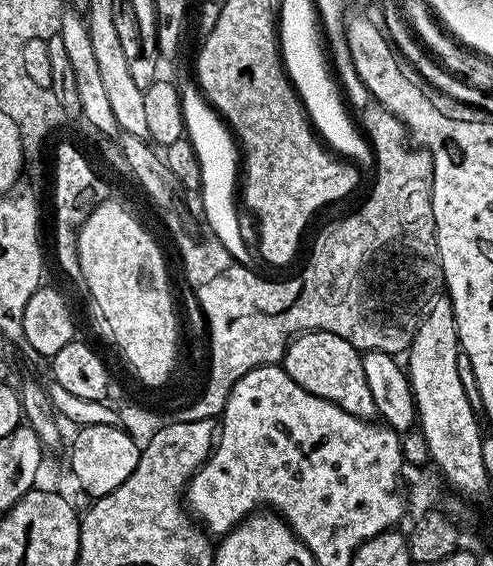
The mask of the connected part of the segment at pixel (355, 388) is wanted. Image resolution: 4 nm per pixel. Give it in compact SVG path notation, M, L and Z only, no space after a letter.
M309 330L303 331L287 343L282 367L285 373L305 391L312 392L322 399L328 399L349 415L368 420L377 413L372 393L366 382L362 357L361 351L335 333Z

